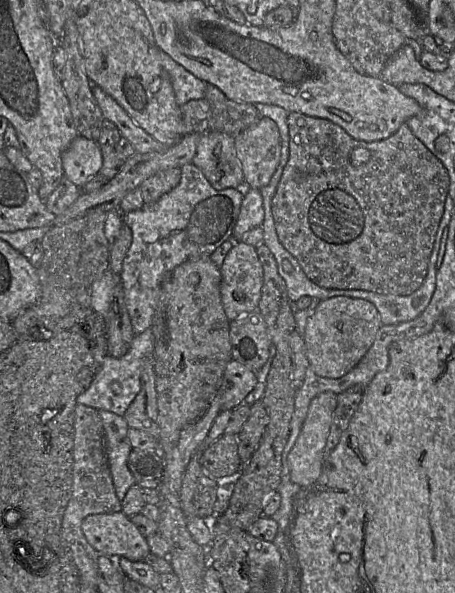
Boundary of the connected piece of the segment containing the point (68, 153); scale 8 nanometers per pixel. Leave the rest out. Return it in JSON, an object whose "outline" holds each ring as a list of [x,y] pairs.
{"outline":[[[80,135],[72,141],[62,155],[64,175],[79,188],[100,172],[102,163],[100,145]]]}

